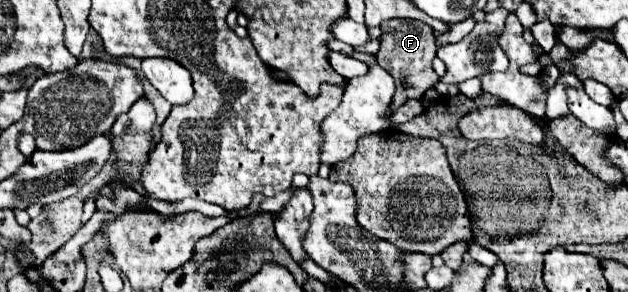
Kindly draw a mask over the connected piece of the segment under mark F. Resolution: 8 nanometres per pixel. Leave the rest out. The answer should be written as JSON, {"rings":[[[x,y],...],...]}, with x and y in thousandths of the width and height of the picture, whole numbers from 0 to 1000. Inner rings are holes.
{"rings":[[[618,65],[605,86],[608,127],[605,127],[605,182],[602,223],[611,229],[621,257],[627,257],[631,277],[631,318],[624,339],[624,380],[640,360],[646,339],[669,339],[678,305],[691,298],[701,264],[688,236],[688,202],[694,195],[694,127],[685,86],[672,72],[640,72],[640,65]]]}

